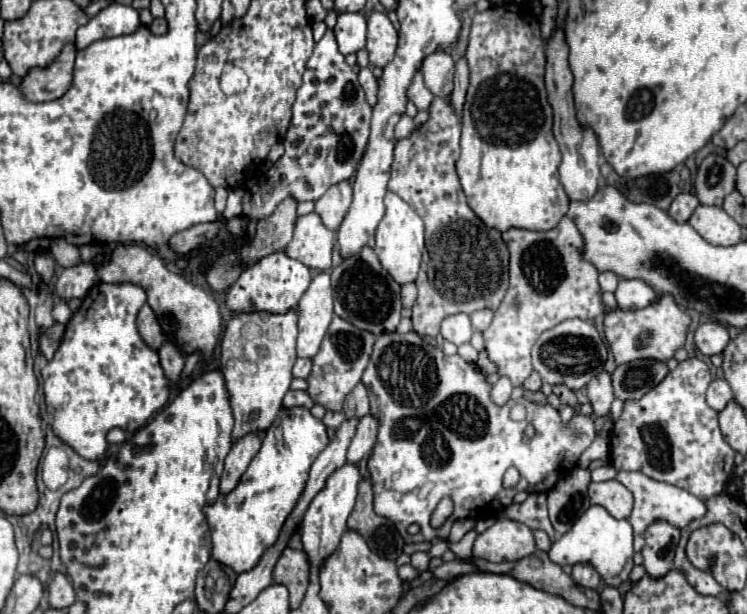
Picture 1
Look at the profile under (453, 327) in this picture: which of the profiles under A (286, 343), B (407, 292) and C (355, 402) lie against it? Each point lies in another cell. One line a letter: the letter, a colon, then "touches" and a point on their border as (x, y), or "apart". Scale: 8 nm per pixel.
A: apart
B: apart
C: apart

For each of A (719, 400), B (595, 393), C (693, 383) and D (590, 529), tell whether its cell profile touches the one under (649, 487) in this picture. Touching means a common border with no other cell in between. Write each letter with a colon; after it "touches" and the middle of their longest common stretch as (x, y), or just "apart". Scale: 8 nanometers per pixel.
A: apart
B: apart
C: touches (664, 482)
D: touches (631, 525)

